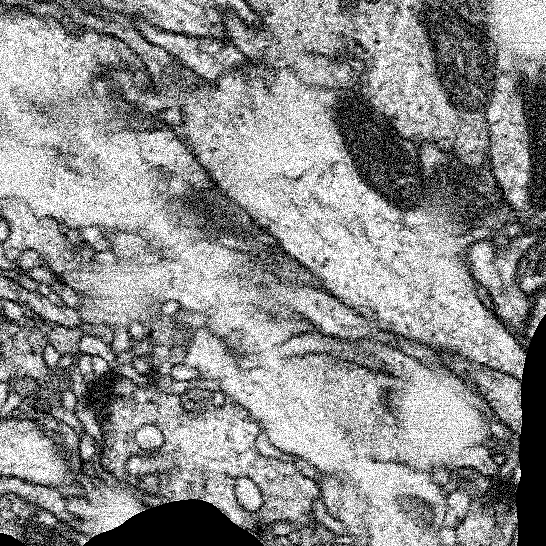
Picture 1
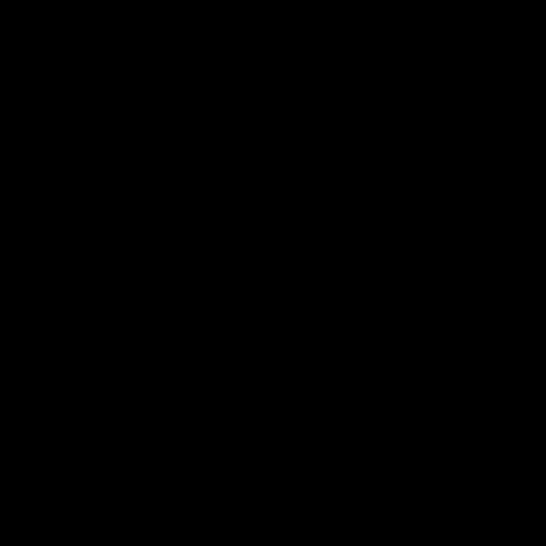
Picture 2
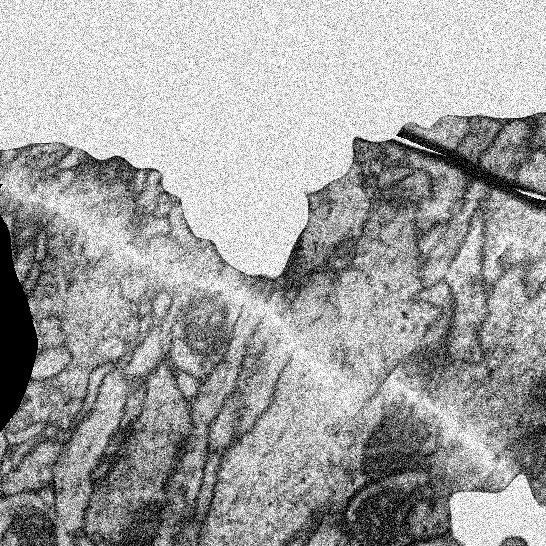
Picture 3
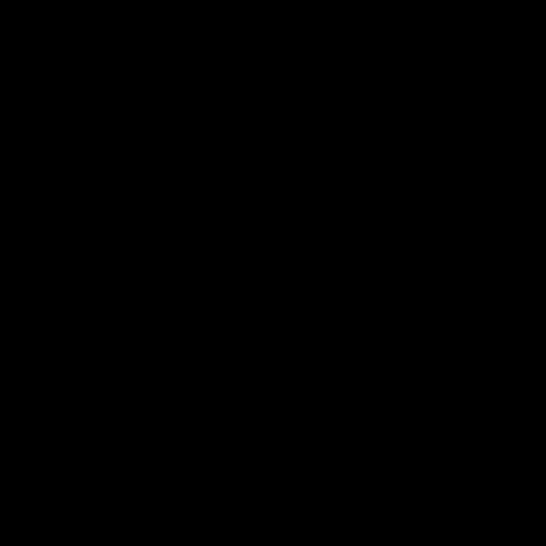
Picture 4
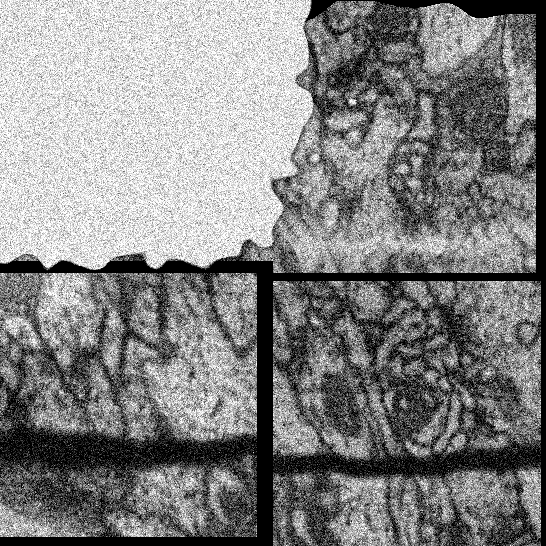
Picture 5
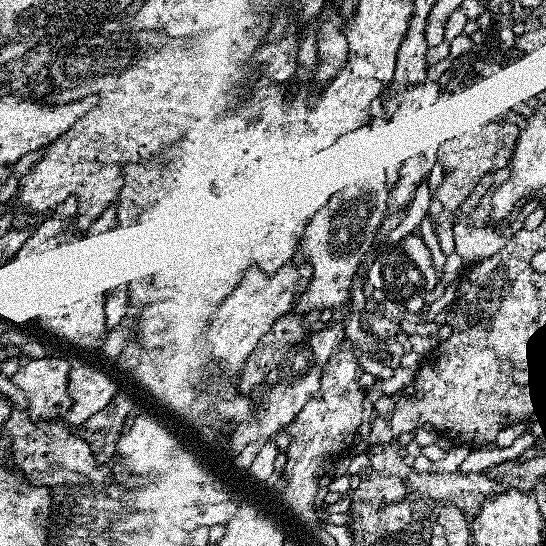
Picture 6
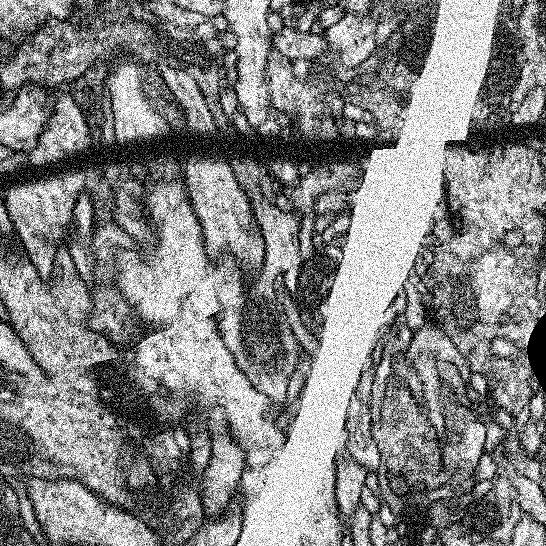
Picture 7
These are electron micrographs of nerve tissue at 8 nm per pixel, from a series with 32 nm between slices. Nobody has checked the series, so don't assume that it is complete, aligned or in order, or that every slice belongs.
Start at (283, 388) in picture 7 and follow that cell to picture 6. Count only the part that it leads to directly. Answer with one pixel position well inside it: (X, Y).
(337, 238)

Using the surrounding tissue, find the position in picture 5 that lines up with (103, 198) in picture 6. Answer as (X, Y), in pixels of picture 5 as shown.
(113, 407)

